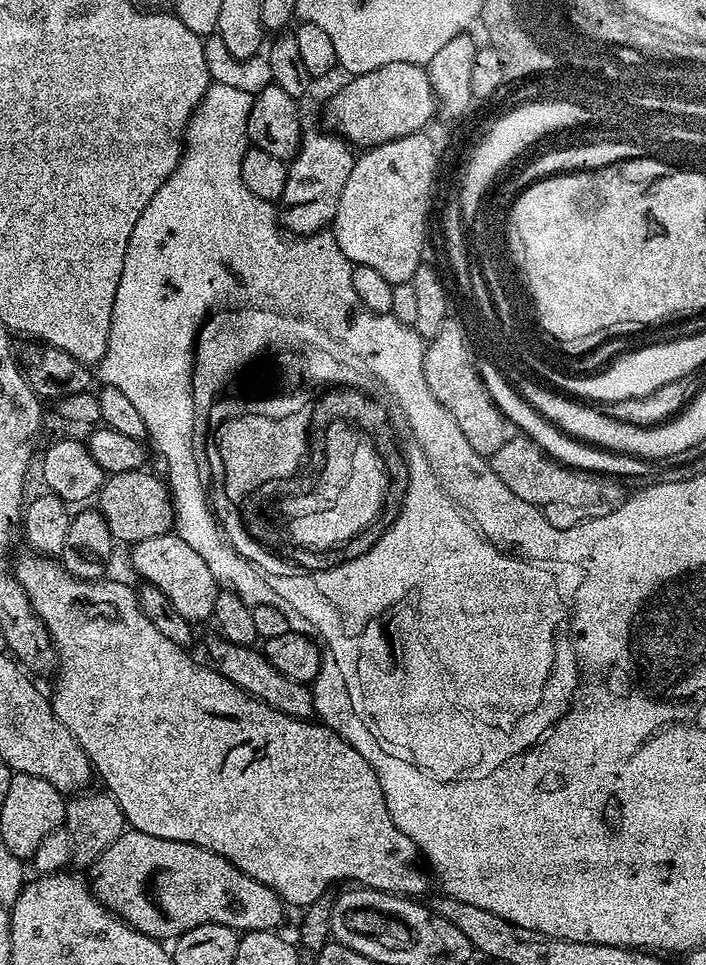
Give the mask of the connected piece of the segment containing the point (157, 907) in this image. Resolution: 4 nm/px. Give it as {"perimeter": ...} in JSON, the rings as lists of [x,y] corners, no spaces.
{"perimeter":[[[125,830],[108,849],[96,857],[91,868],[93,892],[130,927],[161,942],[175,941],[182,934],[194,930],[194,926],[203,924],[221,924],[243,934],[279,929],[279,924],[284,920],[286,905],[274,889],[239,872],[225,856],[190,842],[154,838],[154,834]]]}

